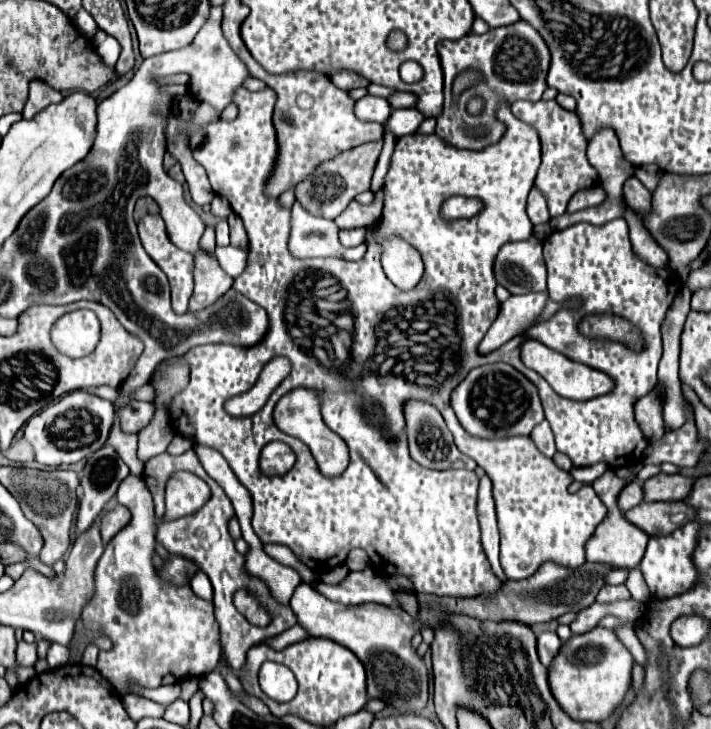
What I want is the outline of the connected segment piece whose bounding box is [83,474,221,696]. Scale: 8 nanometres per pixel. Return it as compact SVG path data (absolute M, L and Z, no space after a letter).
M129 474L117 490L117 502L129 508L131 520L127 528L113 536L105 546L105 552L95 570L95 594L83 610L83 622L91 630L103 628L105 636L115 644L111 652L99 652L96 669L121 696L127 696L131 692L131 682L143 688L157 688L163 684L165 676L173 676L175 680L179 680L187 674L205 676L207 672L213 672L221 658L219 624L215 624L213 602L195 596L189 584L187 588L171 588L171 584L163 584L163 580L155 576L157 570L153 566L153 554L157 546L155 528L159 524L159 518L153 512L153 498L143 478Z

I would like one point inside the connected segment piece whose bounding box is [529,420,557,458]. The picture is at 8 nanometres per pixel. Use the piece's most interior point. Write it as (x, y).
(542, 436)

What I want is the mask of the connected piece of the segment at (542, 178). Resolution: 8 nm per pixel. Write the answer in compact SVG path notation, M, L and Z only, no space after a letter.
M519 100L511 106L511 112L527 122L529 126L535 126L539 140L541 140L541 154L543 162L539 166L537 178L533 182L533 188L539 188L545 194L547 208L551 216L561 216L567 210L567 202L577 190L589 188L597 184L597 172L589 164L585 150L587 150L587 140L581 134L581 124L575 112L569 112L561 108L555 100L539 100L539 102L527 102Z

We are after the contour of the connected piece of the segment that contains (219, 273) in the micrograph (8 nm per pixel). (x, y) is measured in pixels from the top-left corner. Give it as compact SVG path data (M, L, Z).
M199 250L195 254L195 290L191 294L187 312L197 312L211 306L231 288L231 284L233 278L221 270L215 256Z

